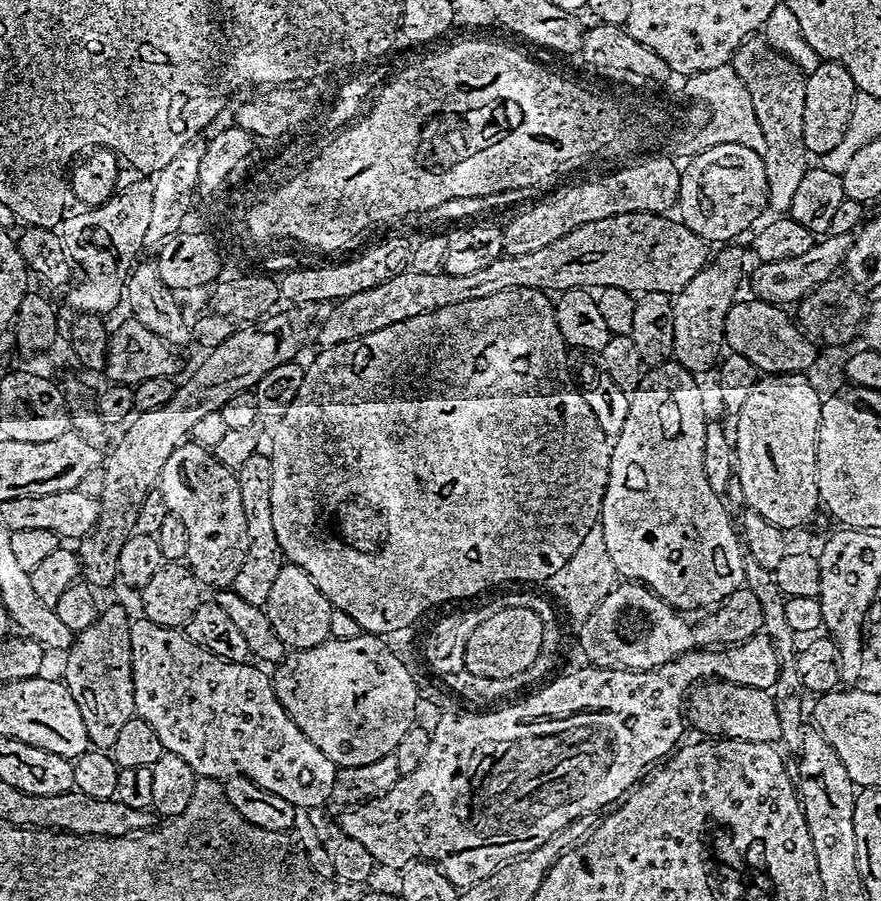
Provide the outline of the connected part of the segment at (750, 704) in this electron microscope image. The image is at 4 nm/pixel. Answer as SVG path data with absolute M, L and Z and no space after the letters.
M715 683L708 684L705 688L697 687L687 697L686 720L691 727L693 724L700 734L708 738L749 740L763 744L776 744L781 739L782 726L771 691L763 688L747 688L741 684Z

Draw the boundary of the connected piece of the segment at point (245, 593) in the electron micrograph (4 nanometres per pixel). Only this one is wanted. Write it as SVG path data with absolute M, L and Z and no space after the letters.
M258 450L242 466L235 469L238 490L242 493L242 510L246 514L246 534L248 549L242 562L242 570L238 570L238 578L234 578L231 591L238 594L245 602L263 608L266 598L270 598L270 590L278 579L278 570L285 564L284 551L278 546L278 537L274 535L274 517L270 515L270 481L274 478L274 466L271 455Z

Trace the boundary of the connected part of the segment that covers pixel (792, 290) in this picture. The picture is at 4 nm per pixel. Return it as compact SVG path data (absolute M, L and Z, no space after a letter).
M839 230L833 231L831 234L825 235L814 246L810 246L810 250L805 250L804 253L798 254L795 258L782 258L780 262L760 262L755 266L756 269L751 269L750 280L752 276L752 292L751 295L757 300L764 300L767 304L779 304L781 306L789 306L795 300L800 300L803 298L811 297L812 293L816 291L817 288L822 284L829 283L833 278L832 275L836 271L841 271L842 265L844 263L844 258L850 246L852 245L854 236L850 231L848 232L839 232Z

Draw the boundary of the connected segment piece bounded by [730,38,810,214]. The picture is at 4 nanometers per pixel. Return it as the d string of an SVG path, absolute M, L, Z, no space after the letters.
M749 38L741 42L730 63L742 78L746 94L750 94L750 102L754 102L754 114L766 138L766 150L762 155L766 166L768 208L776 214L787 213L790 202L794 202L794 193L810 167L806 138L802 138L802 113L808 97L806 74L764 38Z

